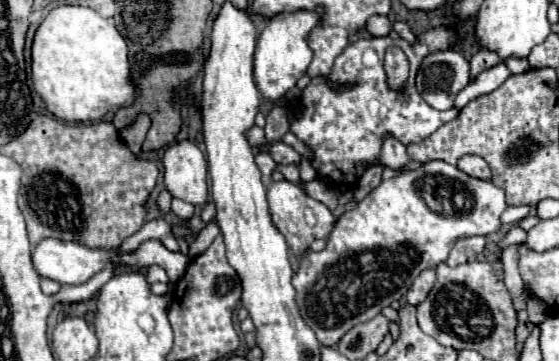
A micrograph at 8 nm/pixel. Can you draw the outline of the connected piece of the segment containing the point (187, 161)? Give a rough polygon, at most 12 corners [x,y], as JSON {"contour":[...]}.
{"contour":[[191,141],[163,155],[167,191],[207,203],[207,161]]}

